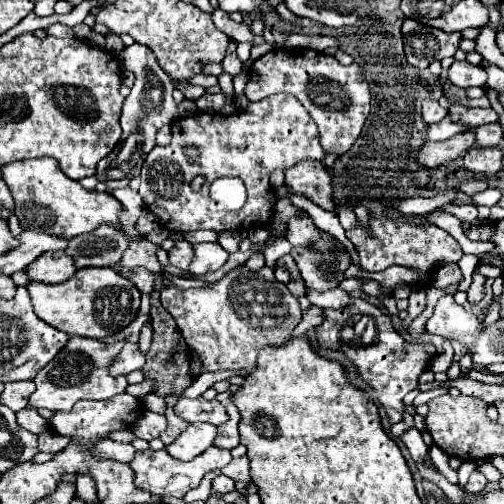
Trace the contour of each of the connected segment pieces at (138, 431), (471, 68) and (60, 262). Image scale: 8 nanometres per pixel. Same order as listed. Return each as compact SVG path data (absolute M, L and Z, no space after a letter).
M144 411L136 419L136 423L132 423L132 427L130 427L130 431L136 437L146 439L146 441L156 439L164 429L166 429L166 417L164 415L158 415L158 413L152 413L152 411Z
M454 61L448 69L448 81L456 87L484 87L486 71L478 65L470 65L466 61Z
M48 251L48 255L40 255L40 259L26 267L30 281L42 283L62 283L70 279L76 271L78 267L66 251Z

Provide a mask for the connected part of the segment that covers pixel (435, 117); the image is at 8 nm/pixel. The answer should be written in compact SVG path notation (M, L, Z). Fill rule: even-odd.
M426 99L422 103L422 119L424 123L432 125L432 123L438 123L448 111L444 107L440 107L440 103L436 99Z

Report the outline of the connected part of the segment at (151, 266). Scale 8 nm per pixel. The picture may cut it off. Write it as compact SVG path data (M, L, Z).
M140 237L138 241L130 239L130 247L124 253L124 259L120 263L126 265L126 267L142 265L142 267L146 267L152 273L160 273L162 267L160 267L160 261L156 257L158 249L160 249L160 245L154 245L148 239L144 239L144 237Z

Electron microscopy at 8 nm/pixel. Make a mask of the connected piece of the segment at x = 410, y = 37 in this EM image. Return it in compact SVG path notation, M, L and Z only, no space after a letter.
M404 19L402 25L406 61L418 69L426 69L434 59L452 57L462 41L460 33L446 33L440 29L424 27L414 19Z

